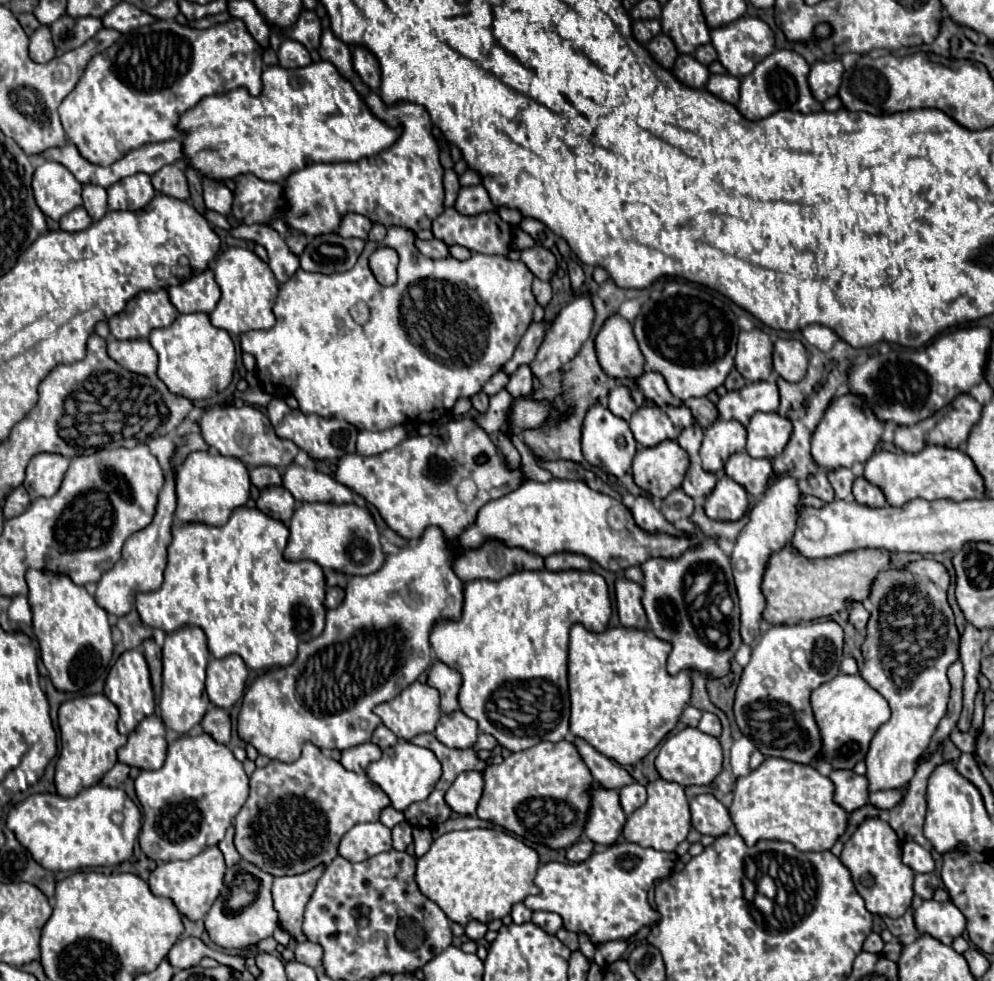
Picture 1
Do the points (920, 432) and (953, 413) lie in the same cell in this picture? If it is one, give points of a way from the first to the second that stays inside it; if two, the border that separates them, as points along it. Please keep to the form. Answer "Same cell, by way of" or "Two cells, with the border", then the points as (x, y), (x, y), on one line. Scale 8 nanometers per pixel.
Same cell, by way of (929, 424)

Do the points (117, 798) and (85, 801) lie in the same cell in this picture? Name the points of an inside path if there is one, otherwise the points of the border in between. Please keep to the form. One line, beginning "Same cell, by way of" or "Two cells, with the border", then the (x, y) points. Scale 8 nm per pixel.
Same cell, by way of (101, 796)

